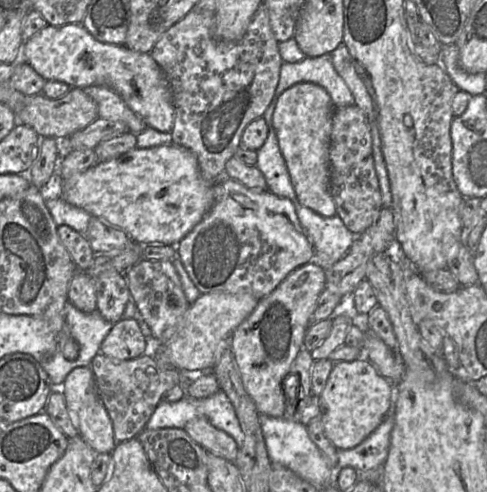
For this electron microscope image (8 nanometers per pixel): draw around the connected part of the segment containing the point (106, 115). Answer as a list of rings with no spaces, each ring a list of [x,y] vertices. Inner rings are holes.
[[[89,86],[83,90],[95,101],[98,118],[123,122],[135,136],[146,128],[145,122],[115,91],[105,86]]]

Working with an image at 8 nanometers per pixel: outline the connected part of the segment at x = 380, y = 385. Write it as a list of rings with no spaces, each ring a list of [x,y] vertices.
[[[364,356],[334,363],[319,396],[324,434],[338,449],[352,449],[368,437],[385,418],[393,399],[393,385]]]

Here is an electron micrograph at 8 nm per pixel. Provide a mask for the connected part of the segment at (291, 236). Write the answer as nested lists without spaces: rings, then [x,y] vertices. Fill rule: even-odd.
[[[223,176],[214,182],[215,201],[203,219],[175,246],[190,279],[201,294],[224,292],[251,294],[259,301],[270,294],[295,269],[314,261],[315,253],[293,203],[268,189],[252,191]]]

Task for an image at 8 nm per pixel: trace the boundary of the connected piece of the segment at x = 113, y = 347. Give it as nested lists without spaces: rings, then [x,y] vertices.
[[[122,318],[114,324],[100,348],[101,354],[114,360],[136,359],[148,351],[148,341],[133,318]]]

